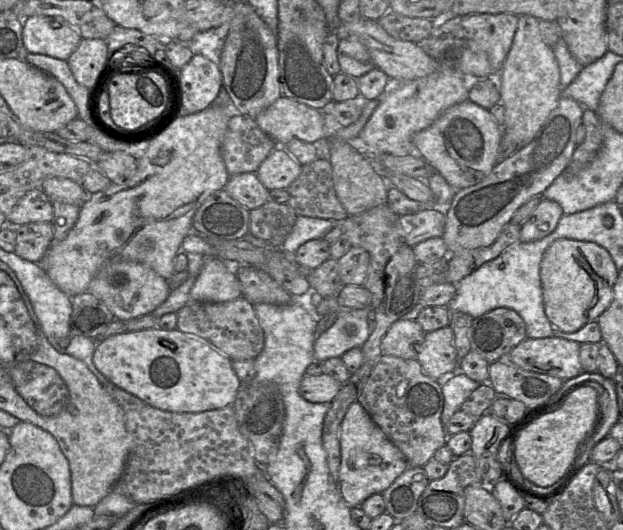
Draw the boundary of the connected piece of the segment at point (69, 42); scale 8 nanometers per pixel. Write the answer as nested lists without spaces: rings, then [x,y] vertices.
[[[60,16],[23,19],[22,40],[28,53],[68,60],[81,41],[80,33]]]

